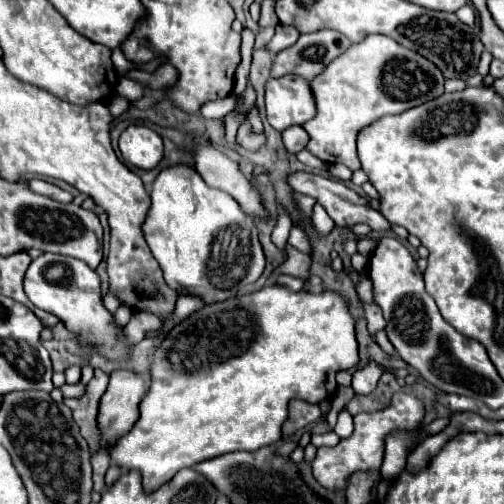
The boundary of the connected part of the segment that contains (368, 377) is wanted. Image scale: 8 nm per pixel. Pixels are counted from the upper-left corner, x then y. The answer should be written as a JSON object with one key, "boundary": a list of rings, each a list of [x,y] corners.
{"boundary":[[[371,362],[365,368],[357,370],[353,374],[353,390],[355,390],[355,394],[363,394],[363,396],[371,394],[375,390],[381,374],[383,374],[383,368],[379,364],[375,364],[375,362]]]}

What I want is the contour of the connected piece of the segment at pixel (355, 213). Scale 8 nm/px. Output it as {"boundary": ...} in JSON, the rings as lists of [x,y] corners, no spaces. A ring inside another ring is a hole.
{"boundary":[[[297,172],[289,176],[289,184],[295,192],[305,194],[305,196],[313,196],[325,210],[327,214],[333,218],[333,222],[337,226],[355,226],[359,222],[367,222],[375,232],[387,232],[391,230],[391,224],[383,218],[383,214],[379,210],[375,210],[367,198],[359,196],[357,192],[353,192],[351,188],[347,188],[343,182],[339,180],[329,180],[323,176],[315,176],[315,174],[307,174],[307,172]]]}

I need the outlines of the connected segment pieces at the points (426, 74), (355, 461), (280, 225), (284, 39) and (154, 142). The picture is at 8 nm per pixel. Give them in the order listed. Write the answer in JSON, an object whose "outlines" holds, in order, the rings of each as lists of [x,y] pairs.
{"outlines":[[[[371,34],[363,42],[353,44],[347,50],[347,54],[341,54],[335,62],[331,62],[331,66],[327,66],[327,70],[323,74],[319,74],[319,78],[315,78],[311,82],[319,112],[311,122],[303,124],[303,128],[307,130],[307,134],[311,138],[307,144],[307,150],[327,164],[343,162],[347,168],[351,168],[355,172],[361,168],[361,162],[357,156],[357,146],[355,146],[359,130],[385,114],[399,114],[399,112],[405,112],[409,108],[415,108],[419,104],[425,104],[429,100],[441,96],[445,92],[443,84],[445,84],[445,76],[431,60],[397,44],[389,36]]],[[[395,394],[387,408],[371,412],[371,414],[357,414],[355,416],[355,432],[341,440],[333,448],[317,448],[317,456],[311,464],[313,478],[327,490],[347,490],[349,478],[355,472],[379,472],[383,464],[383,452],[385,452],[385,438],[395,430],[405,432],[417,432],[421,430],[421,420],[425,416],[425,404],[413,396],[413,394]]],[[[279,206],[279,218],[277,218],[277,224],[273,228],[273,234],[271,234],[271,240],[275,246],[279,246],[281,250],[285,250],[285,244],[287,244],[287,238],[289,238],[289,232],[291,232],[291,218],[289,214]]],[[[279,24],[277,30],[275,30],[273,40],[265,46],[265,50],[269,50],[271,54],[279,54],[279,52],[285,50],[287,46],[295,44],[297,38],[299,38],[299,32],[297,32],[293,26],[283,26],[283,24]]],[[[129,126],[119,138],[119,148],[125,162],[143,170],[153,170],[163,158],[161,136],[145,126]]]]}

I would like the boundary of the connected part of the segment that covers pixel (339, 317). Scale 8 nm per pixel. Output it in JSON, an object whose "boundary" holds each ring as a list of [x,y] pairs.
{"boundary":[[[279,284],[273,286],[265,286],[257,292],[249,292],[249,294],[241,294],[235,298],[227,298],[225,302],[217,302],[217,304],[209,304],[199,308],[197,312],[193,312],[189,318],[185,318],[181,324],[177,324],[161,342],[161,346],[155,350],[153,356],[153,364],[151,364],[151,390],[149,394],[143,398],[141,402],[141,416],[135,422],[135,426],[131,428],[129,434],[125,434],[123,438],[119,438],[119,442],[115,446],[111,446],[109,454],[113,464],[125,468],[125,470],[139,470],[143,474],[143,488],[147,492],[157,490],[159,486],[163,486],[165,482],[169,482],[181,468],[189,468],[199,464],[201,460],[209,460],[213,456],[221,456],[227,452],[237,452],[237,450],[259,450],[263,446],[275,444],[283,438],[283,424],[289,418],[289,402],[291,400],[303,400],[303,402],[311,402],[311,404],[321,404],[323,400],[329,400],[335,394],[335,374],[339,370],[349,370],[355,368],[359,364],[359,350],[357,350],[357,338],[355,338],[355,320],[347,308],[347,302],[341,294],[327,290],[321,294],[313,294],[313,292],[291,292]]]}

